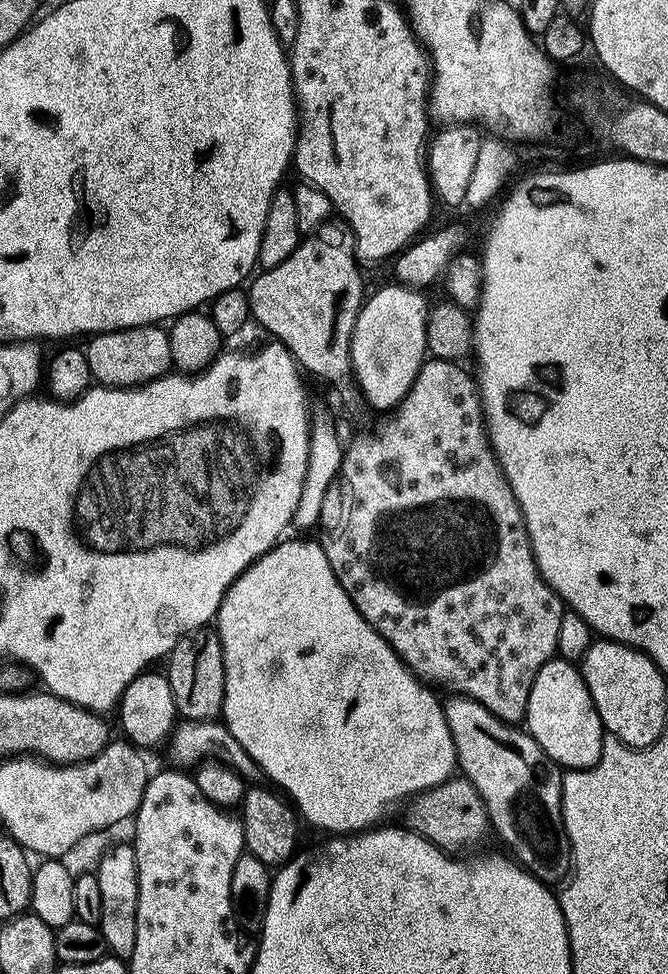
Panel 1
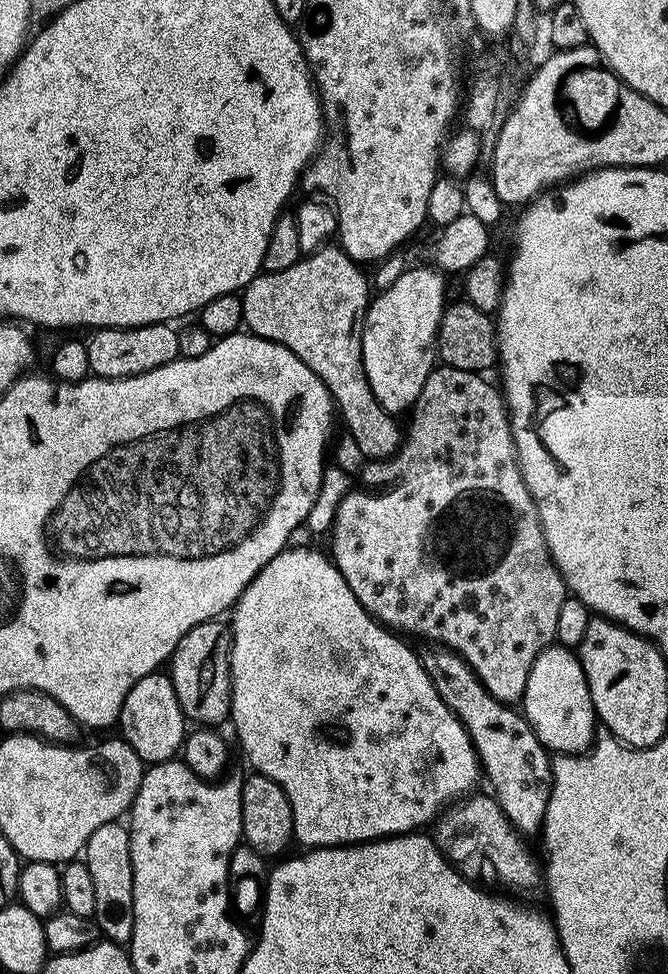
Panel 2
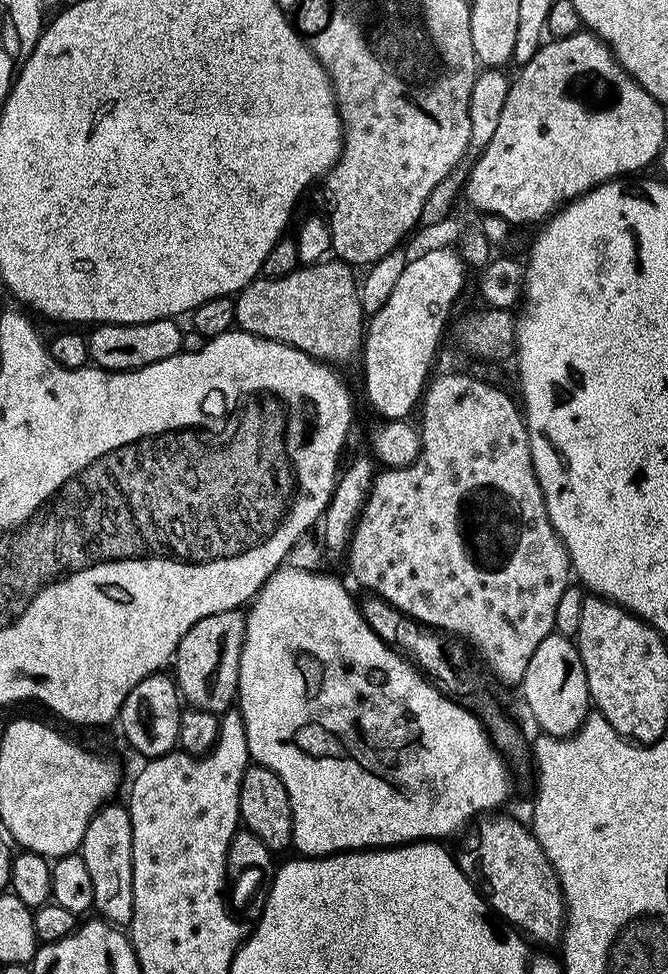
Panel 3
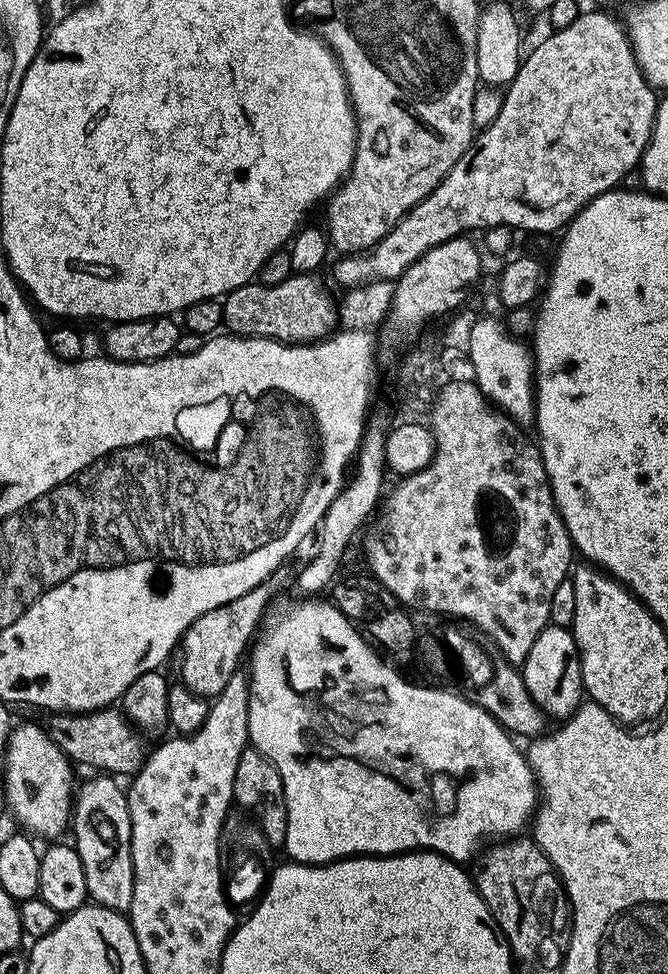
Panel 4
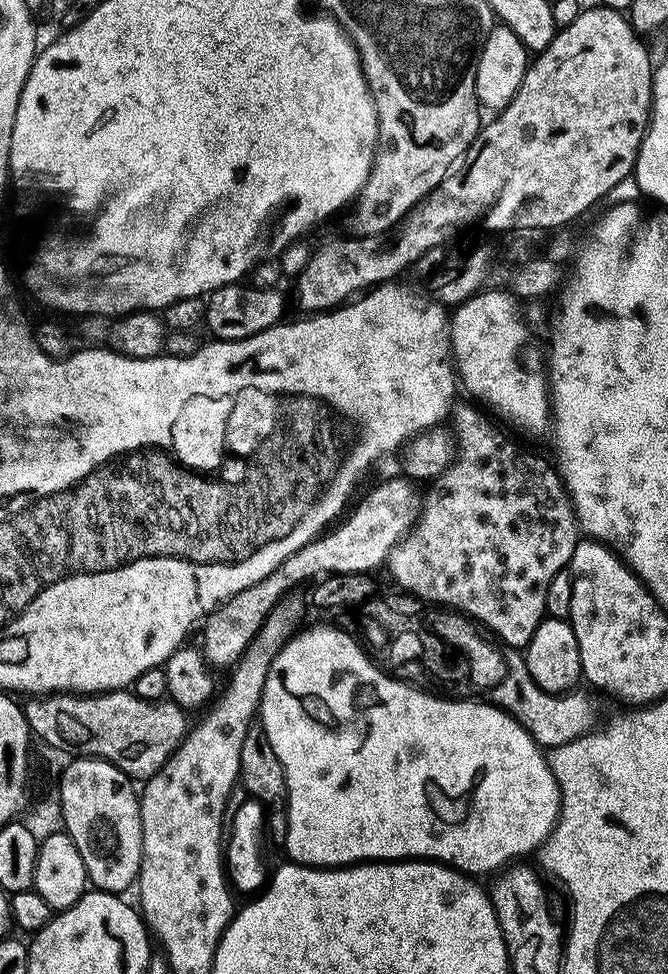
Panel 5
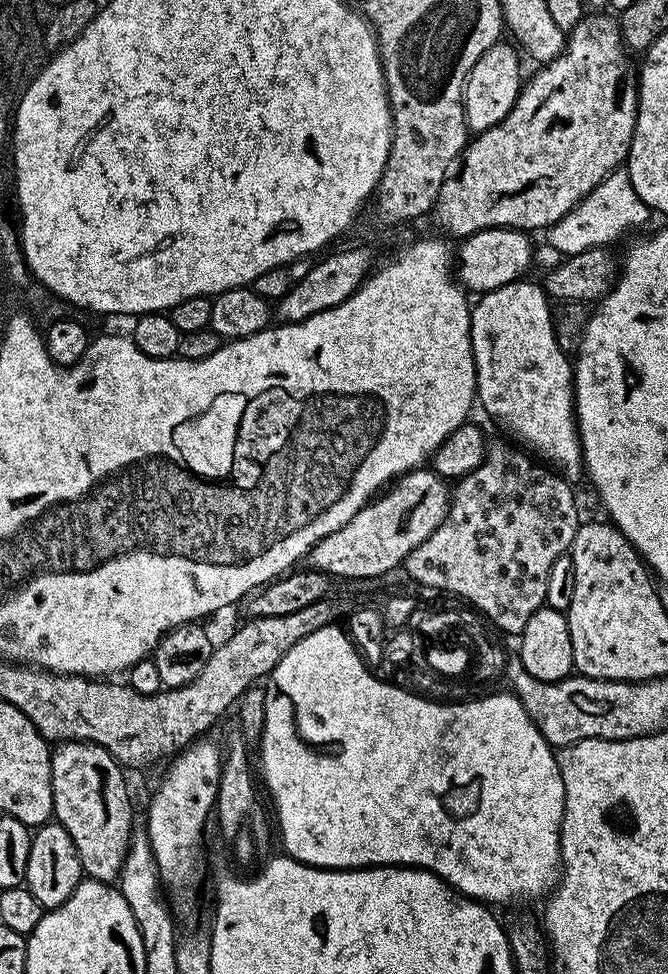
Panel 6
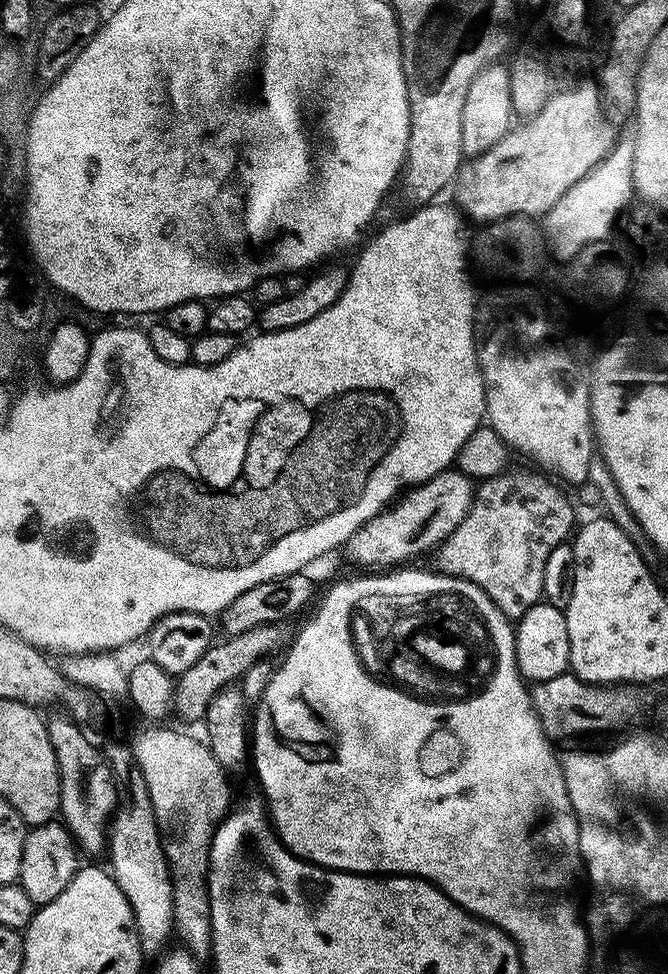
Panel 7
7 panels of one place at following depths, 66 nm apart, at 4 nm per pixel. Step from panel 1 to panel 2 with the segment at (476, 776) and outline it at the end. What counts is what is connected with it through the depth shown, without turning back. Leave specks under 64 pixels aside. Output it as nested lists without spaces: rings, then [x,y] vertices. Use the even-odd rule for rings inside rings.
[[[443,646],[432,651],[436,652],[423,653],[424,669],[428,671],[428,676],[432,680],[433,686],[438,690],[442,702],[446,702],[446,706],[458,717],[462,726],[467,730],[468,736],[472,740],[472,746],[476,750],[476,759],[480,762],[483,779],[485,781],[488,779],[488,784],[492,787],[489,788],[491,795],[495,796],[508,821],[520,833],[539,833],[544,827],[548,790],[552,778],[552,760],[549,749],[540,743],[539,738],[536,737],[536,731],[531,728],[515,707],[503,704],[501,700],[496,700],[488,693],[472,669],[460,656]]]

